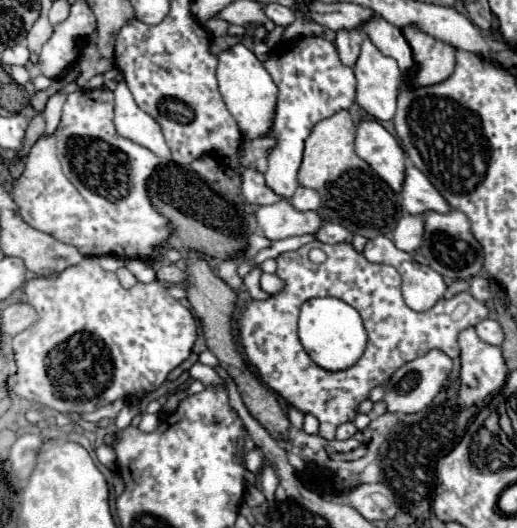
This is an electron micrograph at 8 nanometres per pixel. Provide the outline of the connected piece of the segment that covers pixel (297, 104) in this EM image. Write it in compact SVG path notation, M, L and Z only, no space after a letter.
M325 37L299 39L283 49L273 49L263 63L269 75L275 75L275 85L279 87L277 115L273 125L273 137L277 137L277 147L269 155L269 167L265 173L267 185L275 195L291 199L297 189L297 171L301 167L303 143L315 123L331 117L341 109L349 109L355 101L355 75L351 67L345 67L337 55L337 49Z

